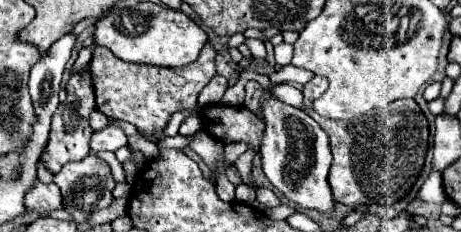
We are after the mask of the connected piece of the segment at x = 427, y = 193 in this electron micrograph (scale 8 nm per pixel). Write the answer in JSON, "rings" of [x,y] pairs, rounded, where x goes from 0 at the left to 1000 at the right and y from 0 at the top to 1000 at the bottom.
{"rings":[[[952,737],[931,746],[913,823],[905,832],[905,858],[913,858],[918,875],[948,875],[948,884],[957,884],[965,866],[965,823],[961,823],[961,780],[957,780]]]}

